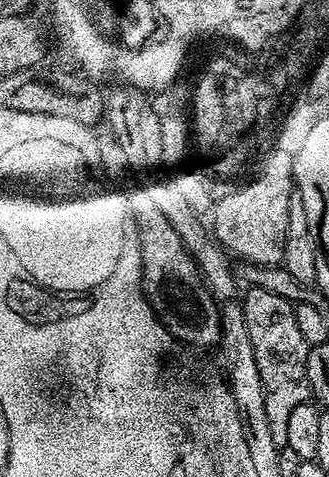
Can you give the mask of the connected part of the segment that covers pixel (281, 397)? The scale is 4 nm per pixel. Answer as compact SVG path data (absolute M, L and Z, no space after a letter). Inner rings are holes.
M252 287L242 295L246 329L250 329L250 341L254 345L254 361L258 361L258 373L262 377L262 389L266 393L266 417L270 420L270 433L276 446L287 448L286 427L294 409L312 399L310 381L306 375L309 345L298 330L296 308L284 295L267 291L264 287Z

